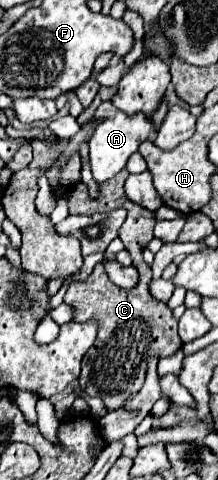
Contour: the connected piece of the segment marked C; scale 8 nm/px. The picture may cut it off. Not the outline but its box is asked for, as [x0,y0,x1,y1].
[64,170,182,410]

